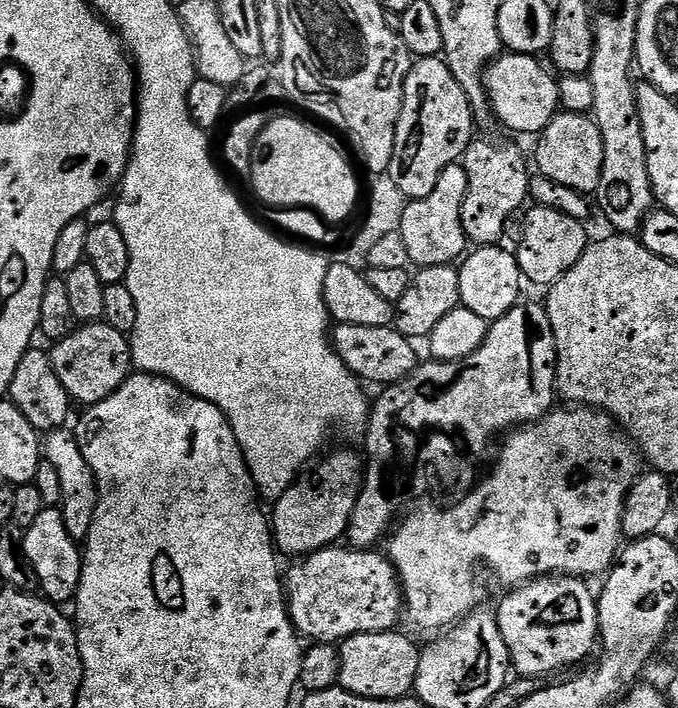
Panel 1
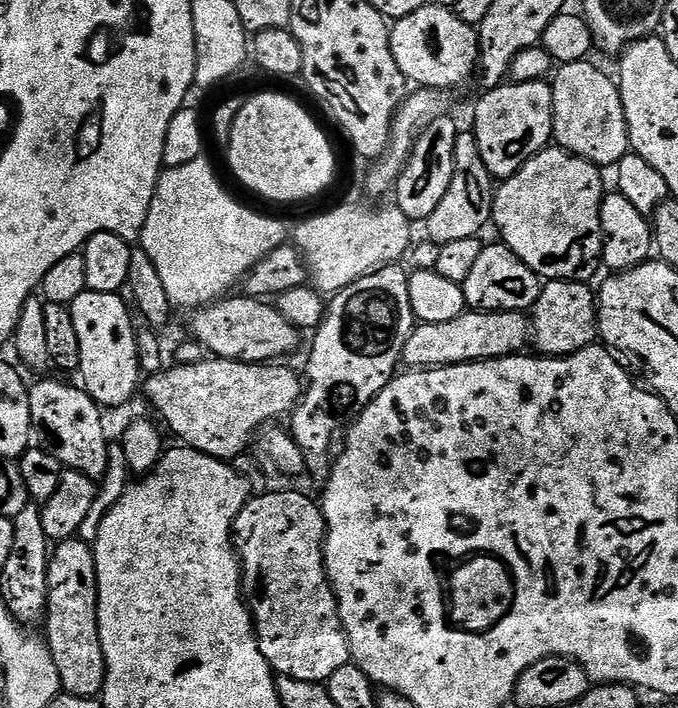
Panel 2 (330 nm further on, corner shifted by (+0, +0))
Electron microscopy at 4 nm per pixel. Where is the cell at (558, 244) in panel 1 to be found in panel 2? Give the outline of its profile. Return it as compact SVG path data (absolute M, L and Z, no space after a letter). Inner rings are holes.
M549 146L543 152L539 152L536 156L531 156L525 164L517 170L513 176L503 181L495 189L492 197L492 218L491 223L496 224L496 228L500 231L499 239L514 254L518 254L518 258L522 258L522 262L526 262L526 266L530 266L530 270L534 270L536 275L549 280L578 280L581 282L591 281L591 276L595 274L596 267L599 269L602 264L604 255L604 235L602 234L602 222L600 221L600 207L606 195L606 187L604 188L604 180L601 169L597 165L592 164L589 160L578 158L574 154L570 154L564 148L559 146Z

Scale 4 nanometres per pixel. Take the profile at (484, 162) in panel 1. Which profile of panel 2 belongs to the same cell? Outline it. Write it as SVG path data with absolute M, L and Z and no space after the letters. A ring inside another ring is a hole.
M535 80L513 84L505 82L498 88L489 88L484 97L476 104L476 141L478 154L482 154L482 162L488 173L497 181L510 179L531 156L538 155L549 147L552 140L552 86L548 80Z

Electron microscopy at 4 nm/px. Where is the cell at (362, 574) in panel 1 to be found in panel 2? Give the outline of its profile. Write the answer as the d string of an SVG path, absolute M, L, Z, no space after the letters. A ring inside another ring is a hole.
M268 492L265 496L253 495L248 505L238 514L238 518L232 527L234 533L234 547L240 558L240 570L242 573L242 591L249 612L252 613L252 622L256 630L256 637L260 643L262 654L266 662L272 667L273 673L280 676L289 676L302 682L314 682L315 684L327 682L334 670L342 670L342 666L350 663L348 650L348 636L340 621L340 611L336 605L336 595L332 592L332 583L328 580L328 571L324 568L324 538L326 529L324 527L324 513L321 505L316 504L308 496L300 492Z

